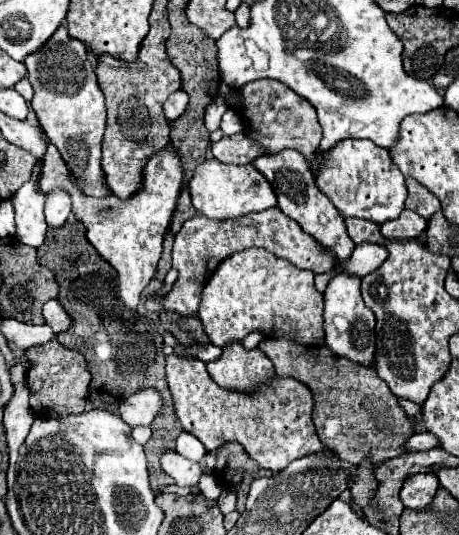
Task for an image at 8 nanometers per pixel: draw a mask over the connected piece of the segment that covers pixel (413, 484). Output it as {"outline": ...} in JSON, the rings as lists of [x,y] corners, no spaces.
{"outline":[[[418,473],[404,481],[404,485],[400,489],[400,501],[408,509],[422,511],[434,501],[436,491],[438,491],[436,475],[434,473]]]}

